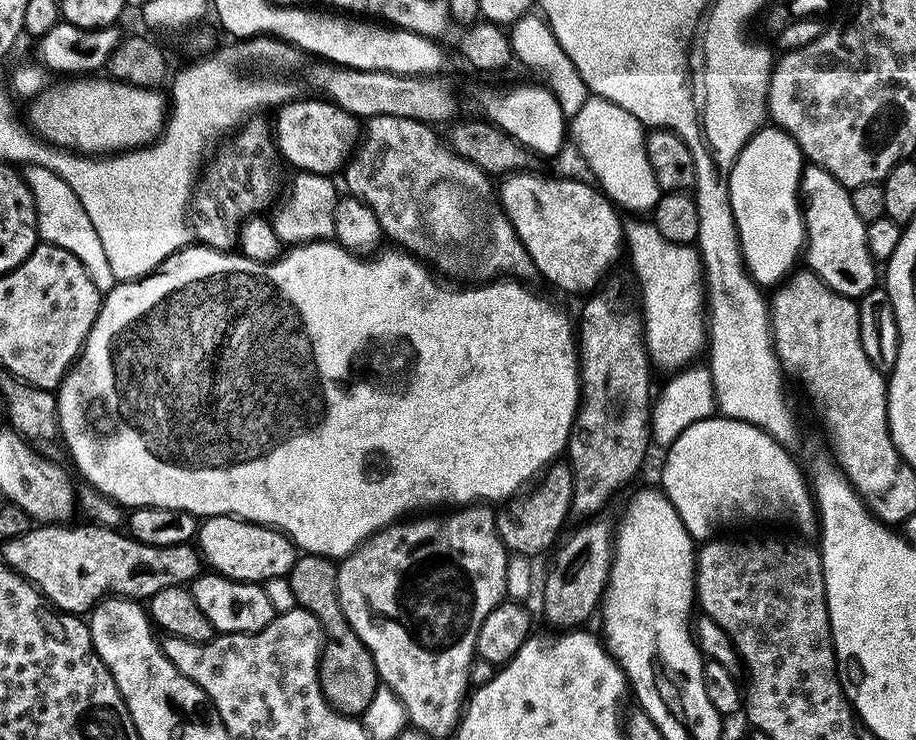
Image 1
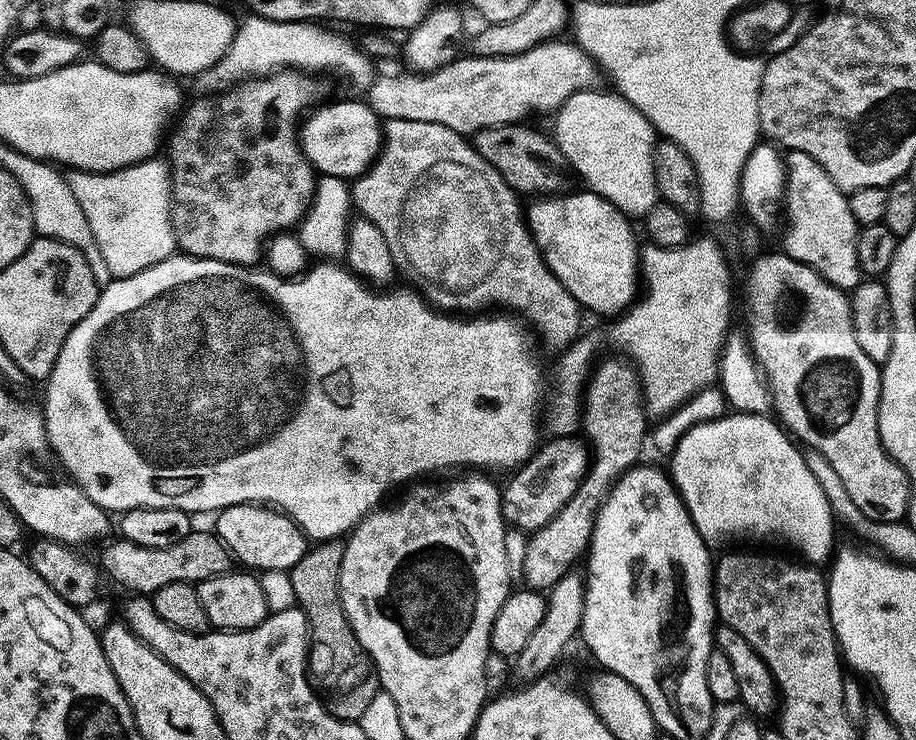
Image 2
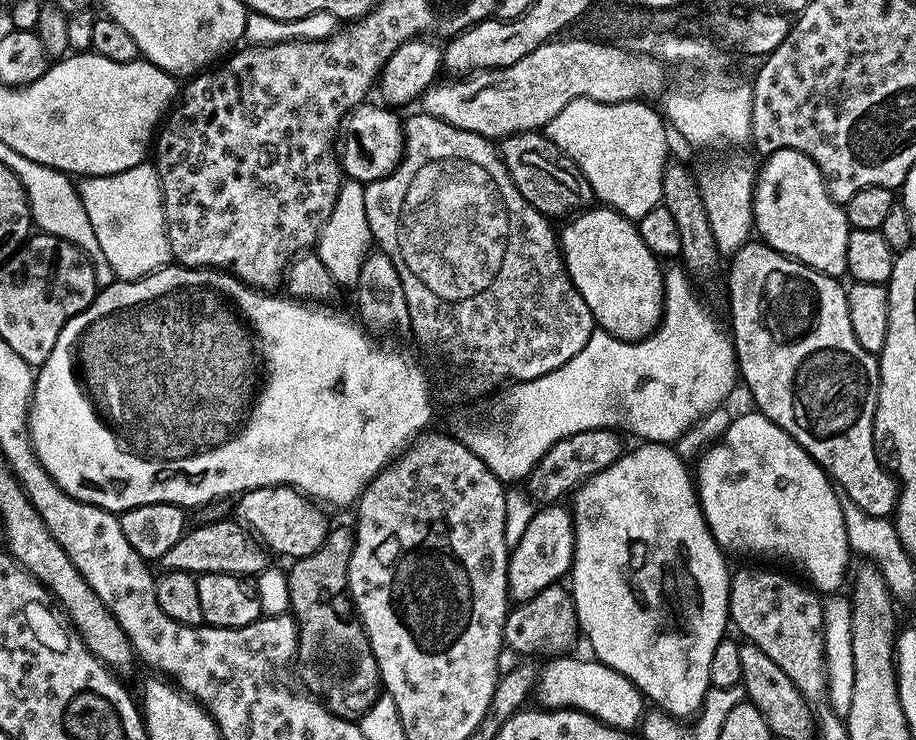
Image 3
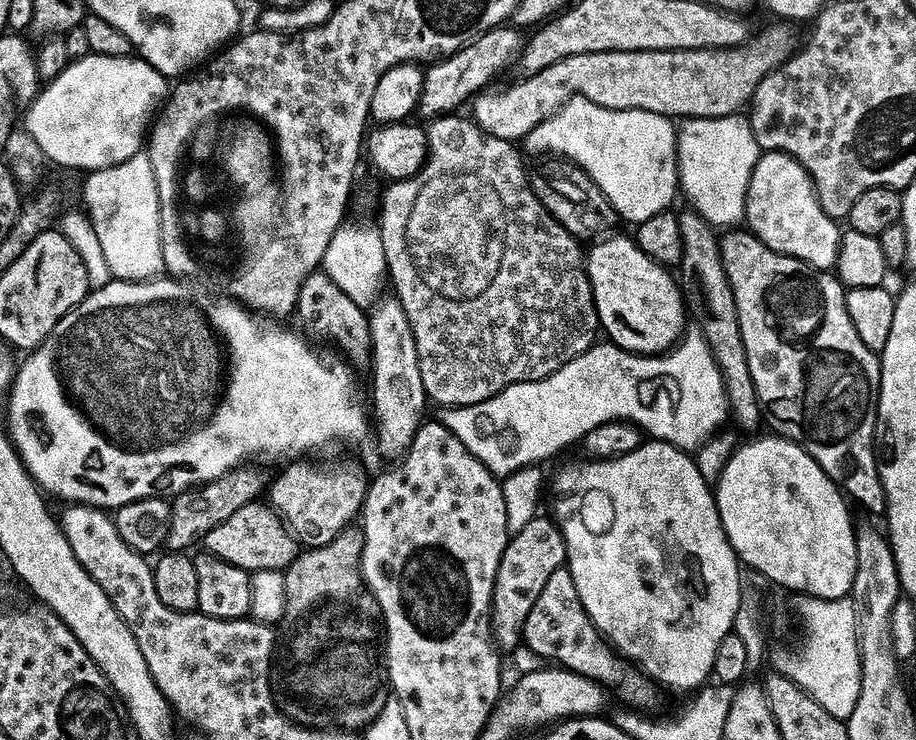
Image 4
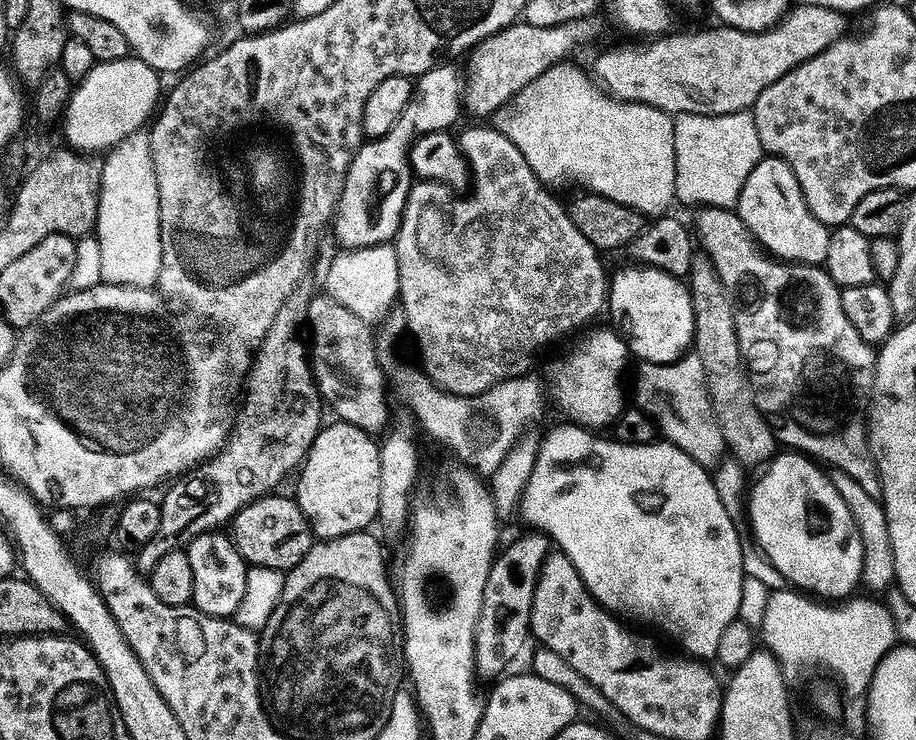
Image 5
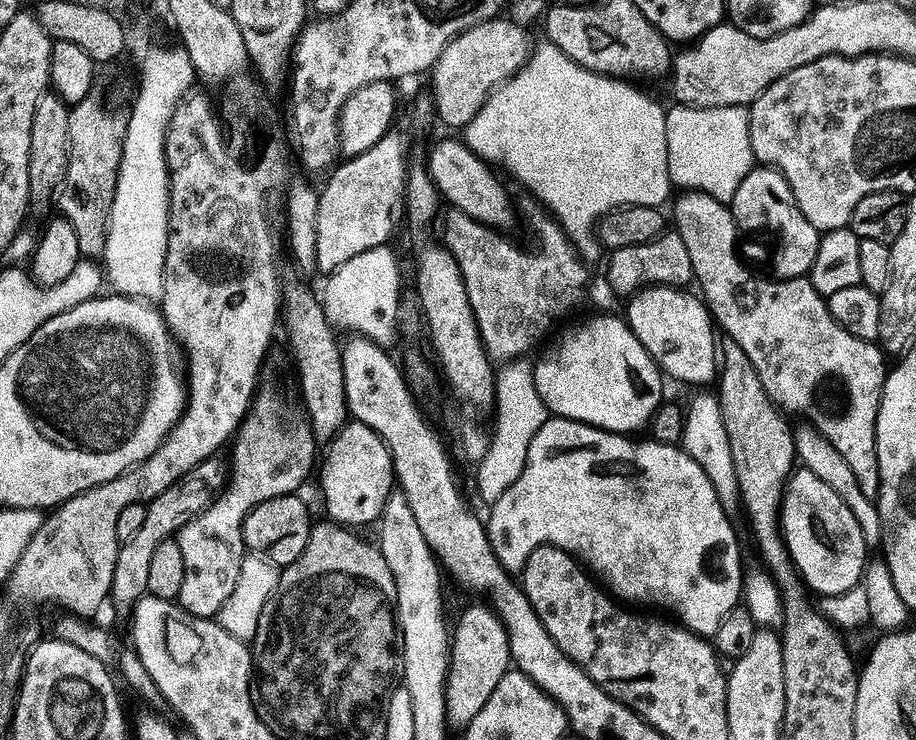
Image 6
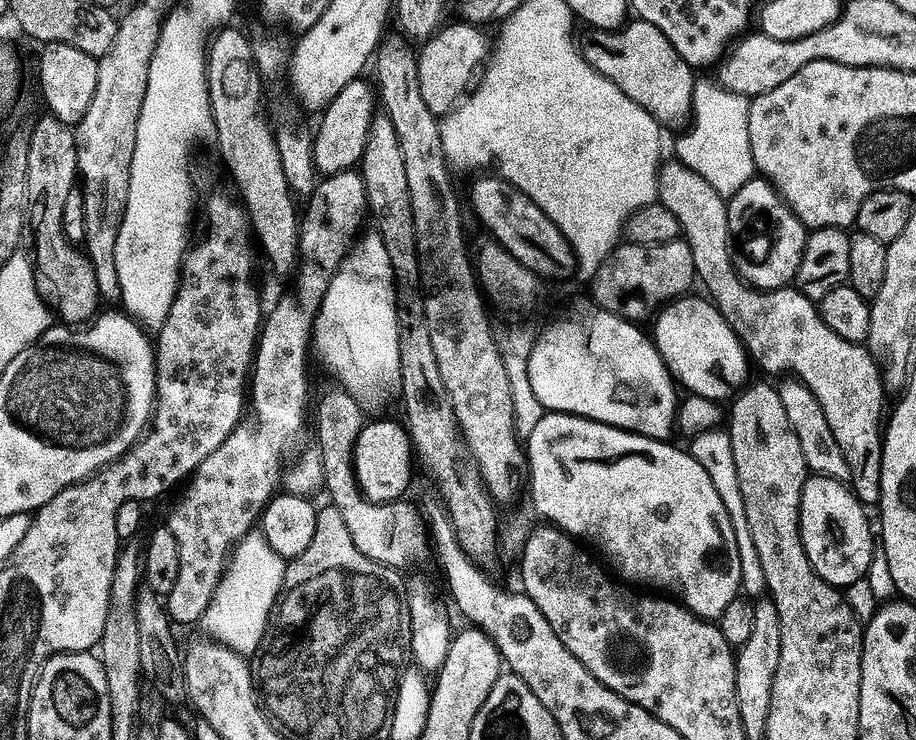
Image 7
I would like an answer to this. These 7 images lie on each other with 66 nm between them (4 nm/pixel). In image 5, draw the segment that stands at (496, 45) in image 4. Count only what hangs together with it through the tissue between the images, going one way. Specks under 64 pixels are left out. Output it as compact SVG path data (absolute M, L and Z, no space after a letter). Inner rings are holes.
M437 66L419 77L412 85L410 102L402 110L402 118L381 140L365 143L352 159L344 175L344 189L330 225L336 240L344 250L391 245L400 233L408 195L414 187L414 173L409 160L412 146L422 137L435 132L448 132L460 120L465 81L452 68Z

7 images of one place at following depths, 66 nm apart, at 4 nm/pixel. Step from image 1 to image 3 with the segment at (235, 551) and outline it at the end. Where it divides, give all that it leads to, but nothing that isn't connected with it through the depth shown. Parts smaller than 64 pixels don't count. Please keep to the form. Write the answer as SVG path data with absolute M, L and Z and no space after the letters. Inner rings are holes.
M283 486L259 488L256 492L247 493L239 501L240 512L244 515L243 527L248 530L256 527L257 534L264 539L263 547L272 556L289 556L289 561L295 562L314 554L324 542L326 528L320 525L320 520L316 517L317 509L300 508L300 500L302 501L302 496L299 491Z

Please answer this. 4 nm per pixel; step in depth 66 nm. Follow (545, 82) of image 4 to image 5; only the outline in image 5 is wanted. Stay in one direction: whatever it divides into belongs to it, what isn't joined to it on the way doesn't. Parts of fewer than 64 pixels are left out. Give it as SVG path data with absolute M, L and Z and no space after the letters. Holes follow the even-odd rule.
M818 6L793 7L788 15L769 32L740 32L736 28L716 26L713 32L696 32L693 36L665 35L648 49L630 48L604 52L596 60L595 79L609 96L626 104L648 104L675 118L682 114L724 116L755 109L762 90L790 74L807 60L822 54L841 39L845 17L838 12Z

